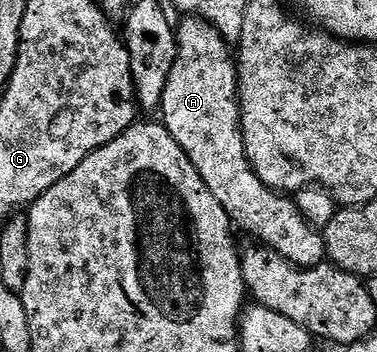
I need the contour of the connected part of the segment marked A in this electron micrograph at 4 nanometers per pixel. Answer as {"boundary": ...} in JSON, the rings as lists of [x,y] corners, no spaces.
{"boundary":[[[186,16],[181,21],[182,26],[180,22],[176,30],[176,60],[172,64],[172,72],[168,76],[160,107],[161,125],[166,127],[172,140],[180,144],[188,160],[192,160],[192,168],[200,172],[200,180],[208,184],[208,192],[212,192],[212,196],[220,200],[224,212],[239,231],[242,229],[244,233],[251,234],[255,243],[274,250],[300,270],[311,270],[314,266],[323,265],[327,257],[321,233],[300,216],[300,208],[294,203],[293,197],[268,188],[260,180],[260,176],[256,176],[250,157],[246,155],[242,135],[242,113],[238,108],[238,67],[231,43],[222,38],[220,32],[216,32],[216,28],[212,28],[212,24],[208,24],[202,18]]]}

